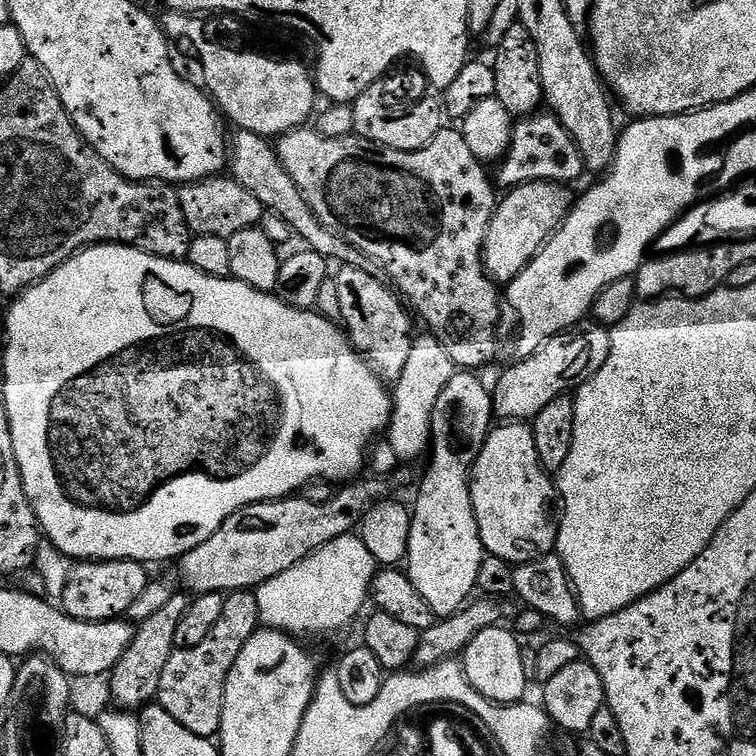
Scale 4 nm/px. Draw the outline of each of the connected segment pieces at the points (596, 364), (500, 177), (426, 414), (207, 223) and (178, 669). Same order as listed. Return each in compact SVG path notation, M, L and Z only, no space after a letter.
M581 322L575 328L566 332L559 332L550 338L534 354L517 359L517 364L512 364L496 380L496 385L491 385L492 411L495 419L500 422L531 422L535 420L554 398L565 395L573 386L585 384L602 366L606 366L606 358L610 358L611 331L596 322Z
M533 114L515 121L512 130L512 141L508 147L508 152L503 160L499 161L496 174L494 172L494 180L501 189L511 190L519 184L529 184L530 182L550 182L551 184L571 185L571 180L576 180L580 175L585 175L586 169L578 146L570 138L570 134L561 124L556 121L556 117L551 114Z
M422 332L413 339L409 361L394 384L392 416L386 433L386 443L397 452L402 464L408 464L429 451L436 402L457 372L453 359L435 335Z
M231 175L210 176L207 180L195 180L179 189L182 202L182 214L186 218L186 226L193 236L213 236L229 240L238 230L255 228L264 217L266 209L246 186L242 186Z
M255 591L233 592L223 601L220 617L214 622L206 638L177 647L170 654L170 662L162 670L162 682L158 682L156 700L186 730L193 734L215 737L222 726L222 706L226 702L226 678L242 654L242 646L261 627L258 598Z

